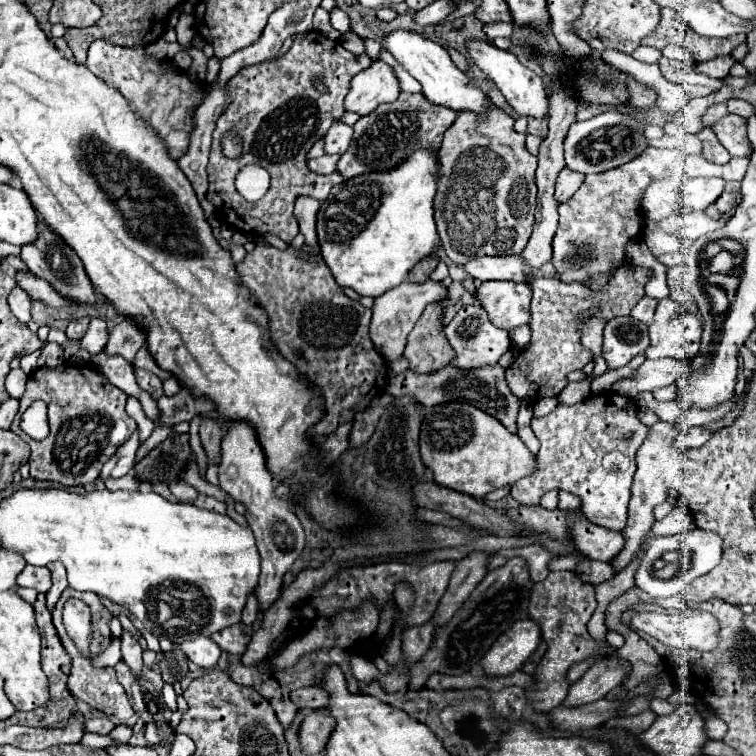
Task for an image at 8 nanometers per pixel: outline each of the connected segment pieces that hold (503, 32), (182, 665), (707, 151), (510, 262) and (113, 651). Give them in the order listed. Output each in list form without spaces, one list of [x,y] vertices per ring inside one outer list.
[[[492,22],[492,24],[484,24],[484,34],[488,40],[498,38],[498,36],[510,36],[512,34],[512,22]]]
[[[178,646],[172,648],[170,652],[160,652],[158,664],[162,670],[162,680],[166,684],[174,686],[178,680],[182,680],[188,674],[188,658]]]
[[[704,128],[702,132],[698,132],[698,140],[702,140],[702,154],[706,160],[714,162],[714,164],[726,164],[732,156],[728,154],[728,150],[718,142],[716,134],[710,128]]]
[[[482,256],[472,258],[462,266],[478,282],[484,280],[514,280],[526,282],[522,274],[522,256]]]
[[[112,638],[112,642],[110,642],[110,646],[104,650],[104,652],[100,652],[100,654],[96,654],[94,658],[90,658],[92,660],[92,664],[96,666],[96,668],[106,668],[106,666],[116,666],[120,660],[122,660],[121,653],[121,640],[120,638]]]

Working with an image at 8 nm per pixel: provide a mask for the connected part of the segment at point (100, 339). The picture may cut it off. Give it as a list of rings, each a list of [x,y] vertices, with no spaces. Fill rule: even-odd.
[[[92,318],[90,328],[86,332],[86,336],[82,338],[82,348],[88,350],[92,356],[100,354],[104,350],[104,344],[108,340],[108,328],[106,322],[102,318]]]

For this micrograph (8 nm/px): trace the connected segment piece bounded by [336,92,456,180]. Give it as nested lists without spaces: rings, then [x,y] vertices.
[[[400,94],[398,100],[390,104],[378,106],[372,114],[362,116],[354,124],[354,136],[348,150],[340,156],[336,172],[342,174],[344,180],[350,180],[360,174],[370,172],[388,172],[402,164],[416,148],[440,150],[444,132],[452,126],[456,114],[446,110],[444,106],[434,106],[426,102],[422,94]]]

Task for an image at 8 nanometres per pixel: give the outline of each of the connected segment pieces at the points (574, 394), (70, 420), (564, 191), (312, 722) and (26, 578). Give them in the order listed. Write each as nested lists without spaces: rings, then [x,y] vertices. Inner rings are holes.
[[[590,378],[582,380],[582,382],[576,382],[576,384],[570,382],[570,384],[562,390],[562,394],[558,396],[558,402],[564,404],[564,406],[578,404],[578,402],[582,402],[588,394],[590,394]]]
[[[64,362],[58,368],[38,368],[28,376],[26,392],[20,398],[18,416],[12,422],[12,432],[26,440],[32,448],[30,476],[36,480],[52,480],[66,488],[86,486],[100,476],[106,460],[130,438],[136,422],[126,414],[126,394],[112,386],[108,378],[100,376],[92,366],[72,366]],[[42,400],[48,406],[50,434],[46,440],[32,440],[20,430],[22,412],[34,402]]]
[[[564,168],[560,174],[558,174],[558,180],[556,180],[556,192],[554,192],[554,198],[558,204],[566,202],[572,198],[572,194],[582,186],[584,182],[584,176],[578,174],[578,172],[572,172],[570,168]]]
[[[312,712],[304,718],[300,730],[300,744],[306,754],[318,754],[326,748],[334,730],[334,718],[328,712]]]
[[[28,564],[20,572],[16,584],[22,588],[34,588],[38,592],[48,592],[50,590],[50,570],[42,568],[42,566],[30,566]]]

